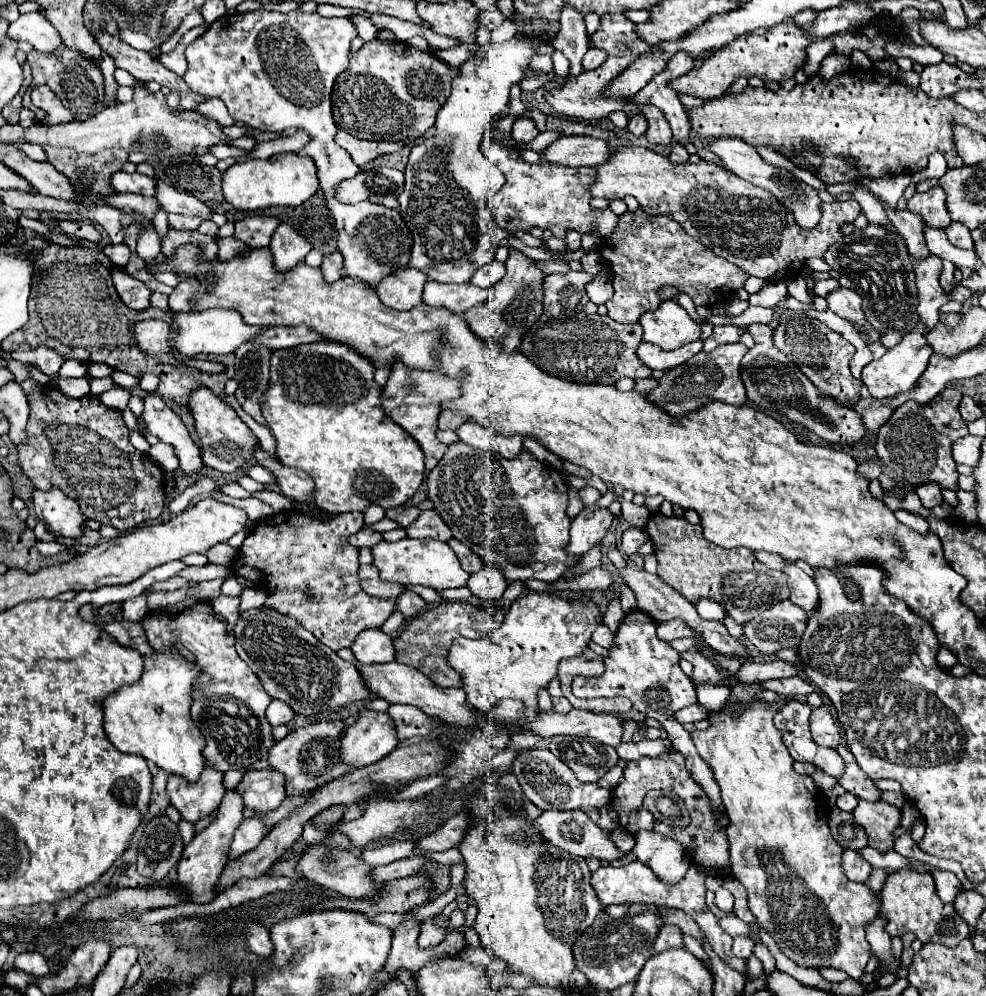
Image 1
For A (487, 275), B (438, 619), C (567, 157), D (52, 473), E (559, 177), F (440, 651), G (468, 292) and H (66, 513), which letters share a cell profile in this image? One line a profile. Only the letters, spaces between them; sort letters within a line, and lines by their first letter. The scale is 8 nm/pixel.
A
B F
C
D
E
G
H

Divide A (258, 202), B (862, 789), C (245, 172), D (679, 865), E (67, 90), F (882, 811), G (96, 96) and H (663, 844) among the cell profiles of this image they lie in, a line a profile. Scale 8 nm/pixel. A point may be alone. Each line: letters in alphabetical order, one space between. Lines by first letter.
A C
B
D H
E G
F

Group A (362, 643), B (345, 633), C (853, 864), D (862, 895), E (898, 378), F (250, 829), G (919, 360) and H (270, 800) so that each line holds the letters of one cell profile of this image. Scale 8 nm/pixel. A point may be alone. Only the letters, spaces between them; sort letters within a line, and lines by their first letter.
A
B
C
D
E G
F
H

